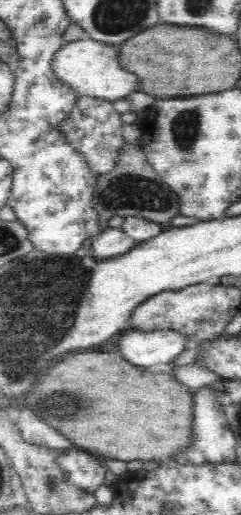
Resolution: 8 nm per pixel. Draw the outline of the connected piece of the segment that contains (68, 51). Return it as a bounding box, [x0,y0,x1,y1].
[51,37,136,102]

